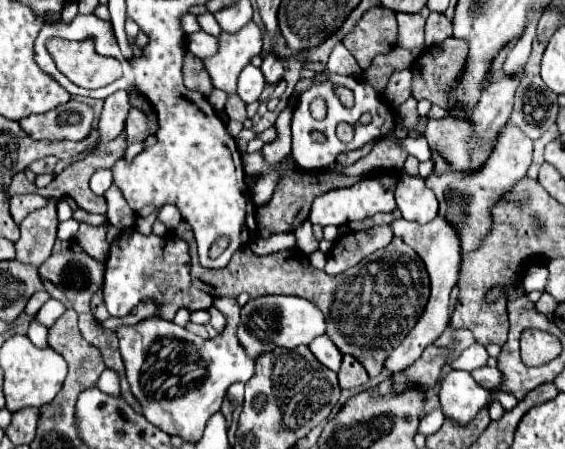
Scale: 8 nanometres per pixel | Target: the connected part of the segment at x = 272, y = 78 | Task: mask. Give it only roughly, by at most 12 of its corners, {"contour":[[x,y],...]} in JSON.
{"contour":[[277,56],[263,58],[261,72],[267,84],[283,80],[283,66]]}

